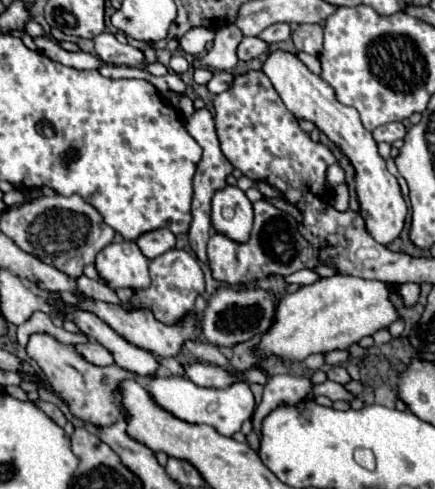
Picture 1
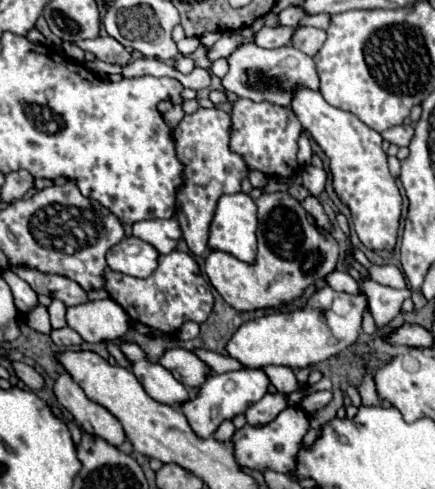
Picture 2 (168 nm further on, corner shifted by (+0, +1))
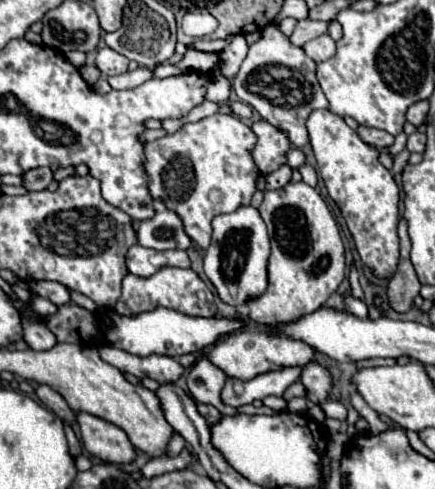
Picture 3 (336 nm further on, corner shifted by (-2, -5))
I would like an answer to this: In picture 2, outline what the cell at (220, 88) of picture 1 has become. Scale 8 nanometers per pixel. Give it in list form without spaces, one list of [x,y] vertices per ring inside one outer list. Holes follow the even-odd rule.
[[[242,44],[228,56],[230,70],[222,78],[222,86],[226,92],[232,92],[242,98],[250,98],[254,102],[274,102],[280,106],[286,106],[290,100],[290,94],[296,86],[308,86],[312,90],[318,90],[318,76],[316,76],[316,64],[314,60],[296,50],[294,46],[282,46],[282,48],[258,48],[256,44]]]

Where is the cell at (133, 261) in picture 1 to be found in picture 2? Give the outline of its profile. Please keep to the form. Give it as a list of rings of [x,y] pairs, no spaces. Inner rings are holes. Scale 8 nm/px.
[[[136,236],[124,238],[106,254],[108,268],[136,278],[148,278],[158,266],[158,252]]]

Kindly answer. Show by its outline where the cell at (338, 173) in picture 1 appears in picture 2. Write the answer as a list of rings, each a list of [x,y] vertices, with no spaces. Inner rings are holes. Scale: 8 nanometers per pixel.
[[[312,165],[304,167],[302,172],[303,185],[313,196],[319,196],[325,188],[327,174],[323,168]]]

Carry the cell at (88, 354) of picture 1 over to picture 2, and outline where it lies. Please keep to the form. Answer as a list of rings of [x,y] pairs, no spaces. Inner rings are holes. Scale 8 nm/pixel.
[[[60,328],[60,330],[52,330],[50,338],[54,340],[54,344],[58,346],[82,346],[84,340],[80,338],[78,332],[74,332],[72,328]]]

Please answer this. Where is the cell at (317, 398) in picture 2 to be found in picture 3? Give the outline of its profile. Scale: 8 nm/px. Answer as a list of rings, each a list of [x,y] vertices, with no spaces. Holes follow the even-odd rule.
[[[326,400],[326,402],[322,402],[320,406],[322,406],[322,410],[326,412],[326,416],[328,416],[328,418],[346,420],[346,416],[348,416],[346,406],[344,406],[344,404],[340,404],[340,402],[336,402],[336,400]]]

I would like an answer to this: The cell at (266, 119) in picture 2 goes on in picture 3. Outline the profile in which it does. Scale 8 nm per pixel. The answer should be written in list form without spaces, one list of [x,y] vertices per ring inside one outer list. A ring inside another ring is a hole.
[[[264,120],[256,122],[252,126],[252,130],[258,136],[258,144],[252,152],[256,166],[260,168],[262,174],[270,174],[270,172],[278,170],[286,162],[284,154],[290,148],[290,142],[288,142],[286,134],[280,132],[278,128],[274,128],[272,124],[264,122]]]

